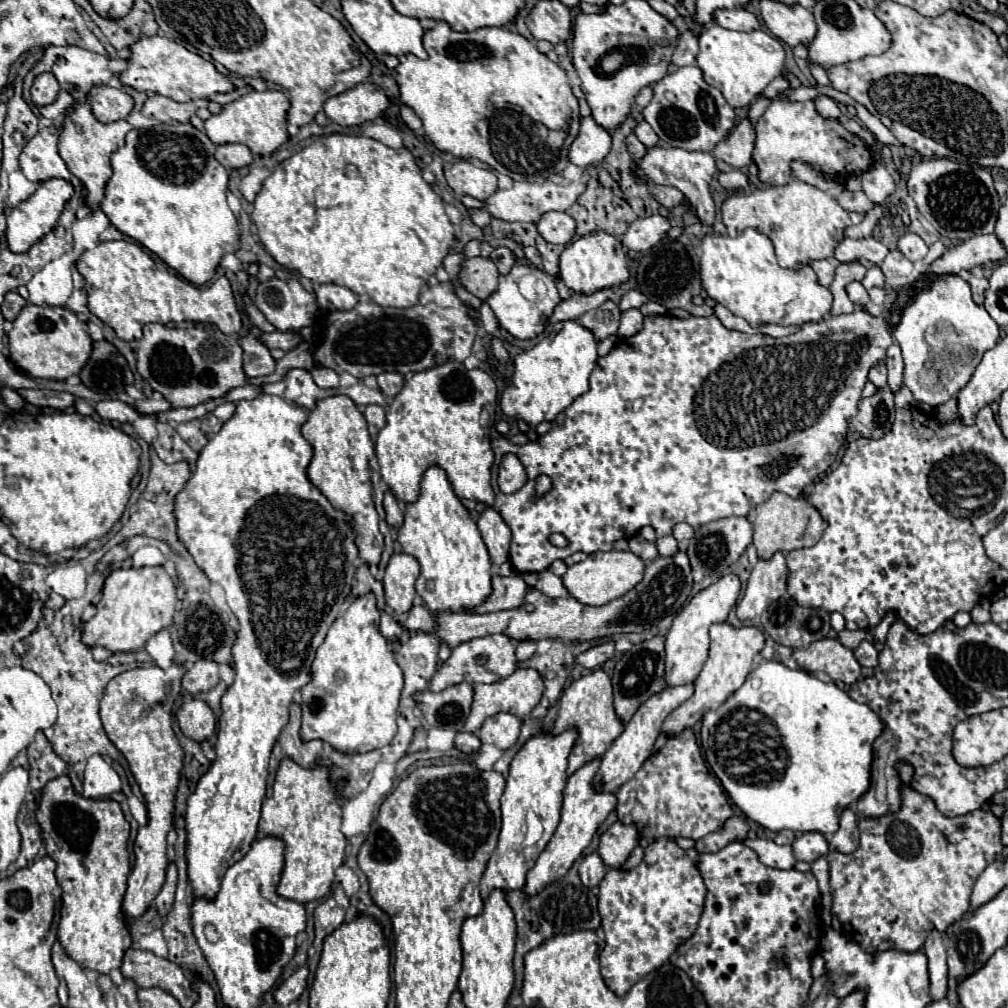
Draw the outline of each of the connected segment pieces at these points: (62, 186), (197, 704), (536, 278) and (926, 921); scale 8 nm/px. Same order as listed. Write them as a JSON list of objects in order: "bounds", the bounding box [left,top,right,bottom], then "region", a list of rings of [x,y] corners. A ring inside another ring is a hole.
[{"bounds":[6,179,74,253],"region":[[[48,179],[44,183],[38,185],[36,193],[26,199],[24,203],[20,203],[16,209],[8,211],[6,217],[6,243],[8,249],[14,253],[26,253],[34,243],[38,243],[48,231],[52,231],[56,227],[56,221],[64,209],[64,203],[74,195],[74,189],[68,181],[64,179]]]},{"bounds":[176,699,216,743],"region":[[[186,699],[184,705],[176,711],[176,721],[182,733],[198,743],[212,737],[216,729],[216,717],[212,709],[200,699]]]},{"bounds":[486,265,560,339],"region":[[[514,265],[510,273],[500,275],[500,285],[486,299],[486,303],[494,311],[498,325],[506,329],[514,339],[534,339],[544,331],[554,307],[560,303],[560,295],[556,283],[542,269],[528,265]]]},{"bounds":[830,785,1002,953],"region":[[[908,785],[902,787],[902,809],[878,819],[860,819],[860,845],[854,853],[842,855],[832,851],[830,863],[830,887],[832,887],[832,913],[842,923],[844,935],[858,943],[866,953],[874,953],[882,941],[890,941],[894,949],[914,953],[922,949],[926,935],[932,929],[944,933],[954,921],[958,921],[970,909],[970,893],[978,875],[1002,855],[1002,825],[990,811],[972,811],[962,817],[944,817],[934,801],[916,793]]]}]

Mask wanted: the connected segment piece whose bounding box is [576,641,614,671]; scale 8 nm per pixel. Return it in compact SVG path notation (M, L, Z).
M608 641L608 643L602 643L602 645L598 645L598 647L592 647L592 649L584 651L582 655L576 657L576 661L578 661L578 665L582 665L584 669L594 671L594 669L598 669L604 661L608 661L608 659L612 659L612 657L614 657L614 643Z

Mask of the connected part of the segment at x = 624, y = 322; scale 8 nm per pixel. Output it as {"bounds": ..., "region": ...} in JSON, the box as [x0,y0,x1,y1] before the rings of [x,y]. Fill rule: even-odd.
{"bounds":[618,309,642,339],"region":[[[628,309],[622,313],[622,319],[620,319],[620,329],[618,329],[618,337],[622,339],[628,339],[632,335],[636,335],[640,329],[642,329],[642,313],[638,309]]]}

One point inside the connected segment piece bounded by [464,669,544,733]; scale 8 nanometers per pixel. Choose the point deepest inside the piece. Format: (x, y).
(519, 694)

